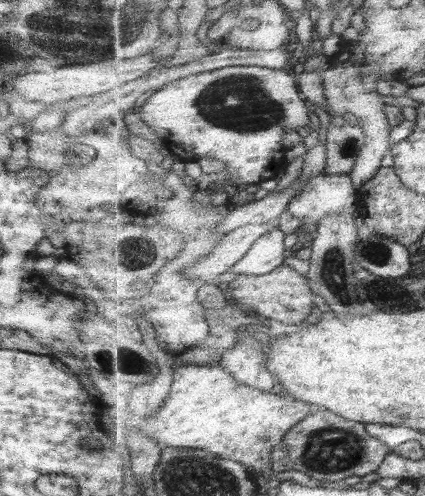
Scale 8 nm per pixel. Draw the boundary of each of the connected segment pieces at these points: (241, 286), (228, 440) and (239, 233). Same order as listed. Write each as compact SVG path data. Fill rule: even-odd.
M288 265L280 266L263 276L236 275L229 284L229 290L235 302L249 306L256 316L267 320L278 320L284 324L301 324L316 310L313 303L315 293L312 291L309 279Z
M219 362L205 366L175 364L174 383L165 406L146 421L134 416L133 422L142 434L165 446L207 450L220 458L239 462L256 474L263 472L273 478L275 472L269 464L273 464L275 446L281 445L285 436L315 408L293 400L286 392L281 395L237 382Z
M275 219L271 223L238 228L223 236L223 240L213 248L213 252L209 256L205 256L197 264L181 270L181 273L189 279L203 279L203 281L215 284L215 281L219 281L220 274L227 272L239 260L243 260L247 256L246 250L249 250L261 238L261 234L267 234L267 232L271 232L272 228L278 226L279 221Z

